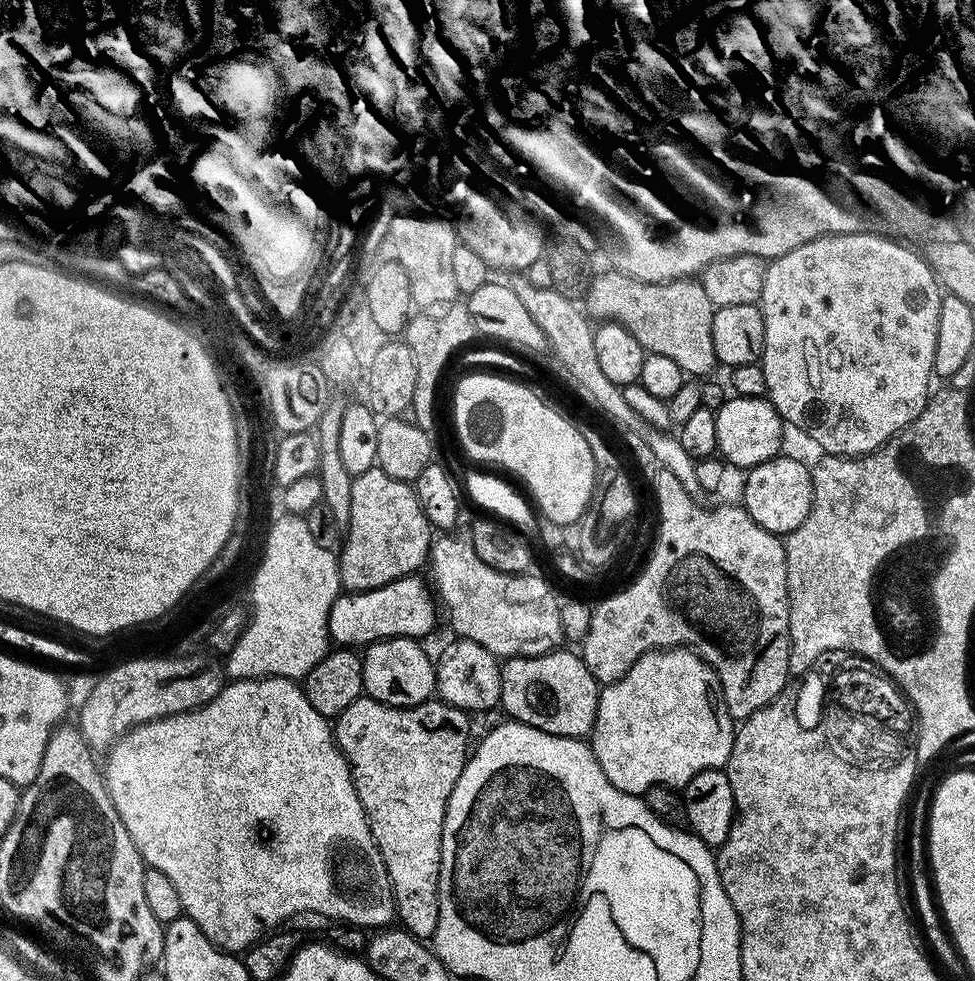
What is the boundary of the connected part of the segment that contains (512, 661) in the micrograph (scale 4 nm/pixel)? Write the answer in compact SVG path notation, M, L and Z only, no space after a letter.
M511 653L502 664L503 699L512 707L509 709L526 722L567 740L595 737L602 684L591 667L579 664L576 658L572 654Z

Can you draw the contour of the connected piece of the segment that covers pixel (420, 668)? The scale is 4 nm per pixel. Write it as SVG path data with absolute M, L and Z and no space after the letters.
M383 636L367 641L364 653L358 656L365 693L387 704L415 704L431 697L436 688L434 660L420 644L423 643L419 639L410 636Z

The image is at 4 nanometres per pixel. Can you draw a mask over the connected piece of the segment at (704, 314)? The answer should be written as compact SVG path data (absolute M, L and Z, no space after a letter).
M619 270L611 271L602 273L596 281L593 279L586 288L586 308L597 321L626 326L626 330L638 338L645 353L670 358L681 370L700 370L703 364L717 363L712 337L716 309L699 279L685 278L659 284L642 282Z

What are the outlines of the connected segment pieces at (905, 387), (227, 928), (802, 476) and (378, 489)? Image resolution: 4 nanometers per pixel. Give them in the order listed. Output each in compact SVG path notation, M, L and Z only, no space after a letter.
M844 232L840 236L819 236L810 242L806 242L802 246L798 246L794 250L790 250L786 254L776 257L765 267L764 281L762 282L762 290L760 291L759 309L764 319L766 326L766 342L764 343L764 357L760 359L758 365L760 373L762 374L762 391L765 396L770 398L770 402L774 406L774 410L778 410L778 414L782 418L782 422L789 429L792 428L796 432L801 432L810 443L816 448L824 448L825 453L828 454L843 454L849 456L855 452L864 452L867 448L872 448L878 442L885 440L890 434L897 432L903 424L920 409L920 403L924 400L926 389L929 387L928 380L932 376L932 363L934 362L934 354L938 346L938 314L940 313L940 302L942 299L942 285L936 279L936 275L932 273L932 268L929 267L927 259L923 255L920 256L912 248L907 248L907 243L901 242L899 239L893 238L887 234L877 234L875 232Z
M289 672L240 674L229 680L228 685L213 700L195 704L193 708L176 708L172 712L140 717L129 725L124 725L111 740L106 748L99 749L98 755L100 776L104 780L110 802L116 807L117 816L127 826L128 833L136 839L136 845L148 859L149 869L166 874L166 878L170 878L170 882L178 886L185 913L196 919L198 926L202 926L204 933L223 952L241 958L251 957L260 949L284 938L280 936L294 935L299 930L302 919L308 917L316 919L320 924L333 924L336 928L377 932L377 937L380 938L399 933L396 931L399 930L400 923L405 923L406 916L397 905L397 909L392 905L394 888L390 883L384 843L376 834L376 823L368 809L352 756L344 744L341 725L333 717L327 716L322 706L318 706L305 677Z
M781 454L754 466L743 477L744 492L742 499L744 505L750 510L755 520L766 528L773 528L776 532L784 534L795 524L802 522L806 514L806 506L810 506L810 474L809 465L795 460L792 456Z
M372 467L362 474L351 477L346 490L345 518L337 544L331 549L332 565L336 575L336 591L344 598L373 596L398 582L416 576L429 569L434 558L438 535L430 526L430 518L422 510L420 495L416 493L415 483L398 478L390 478L386 470Z

